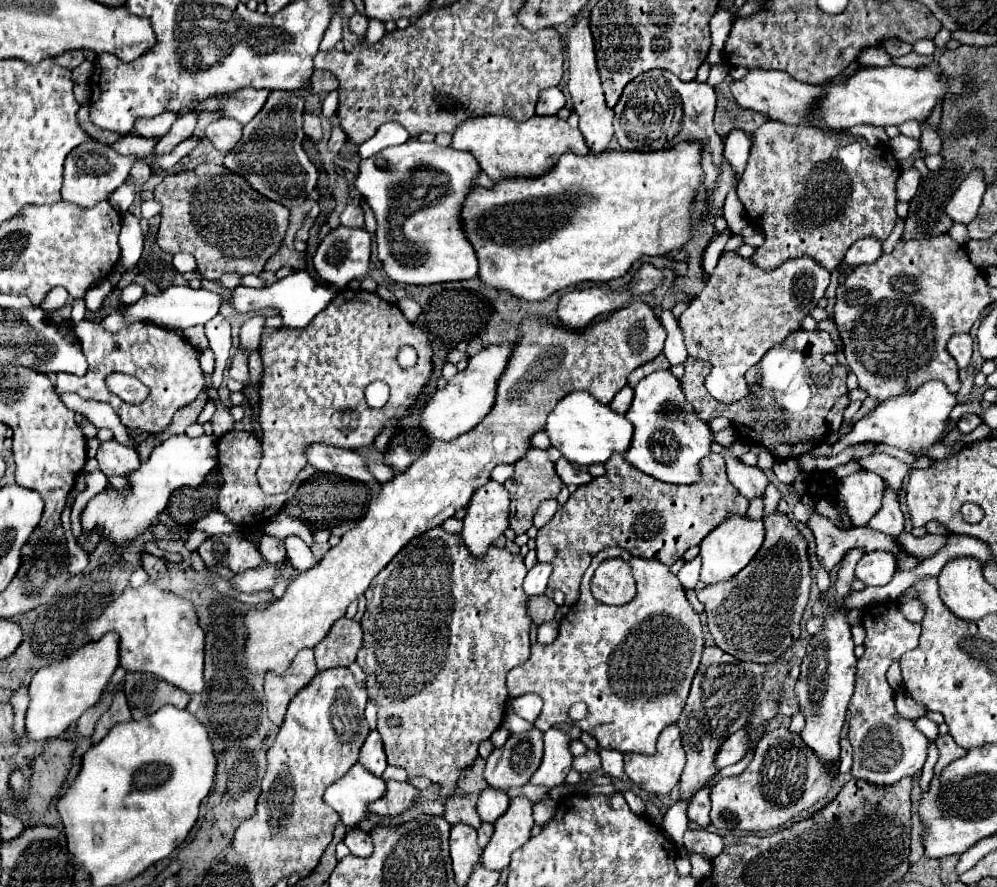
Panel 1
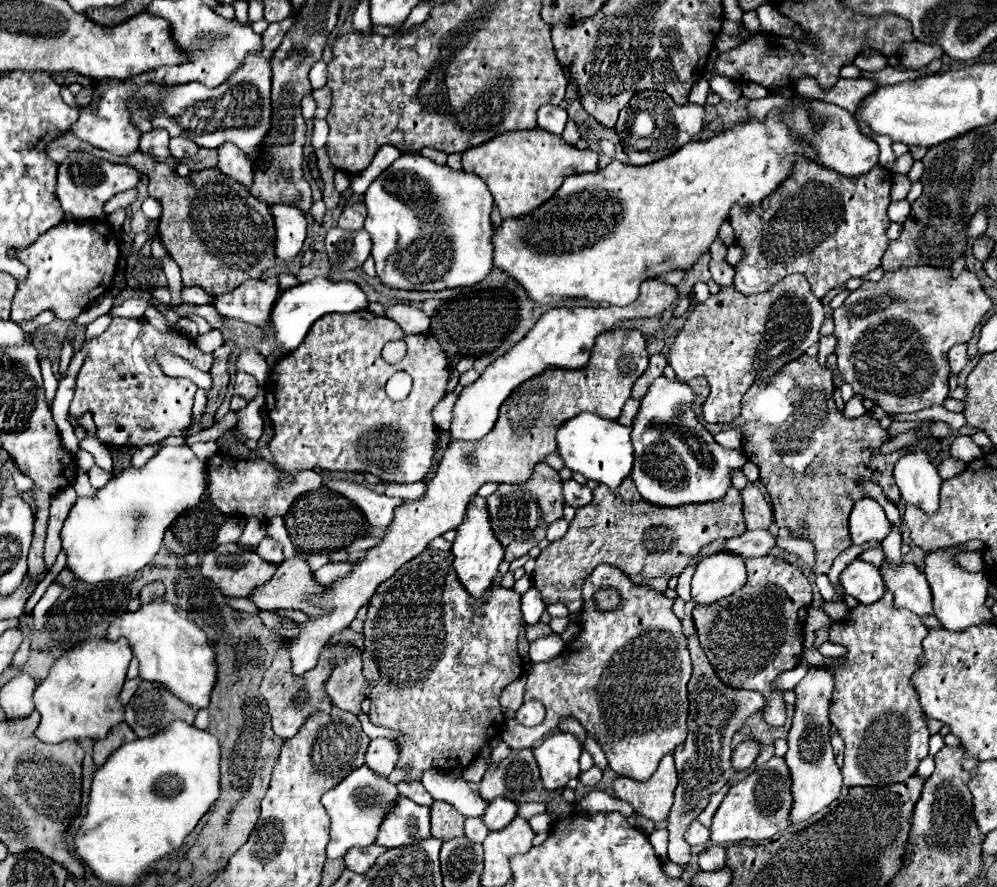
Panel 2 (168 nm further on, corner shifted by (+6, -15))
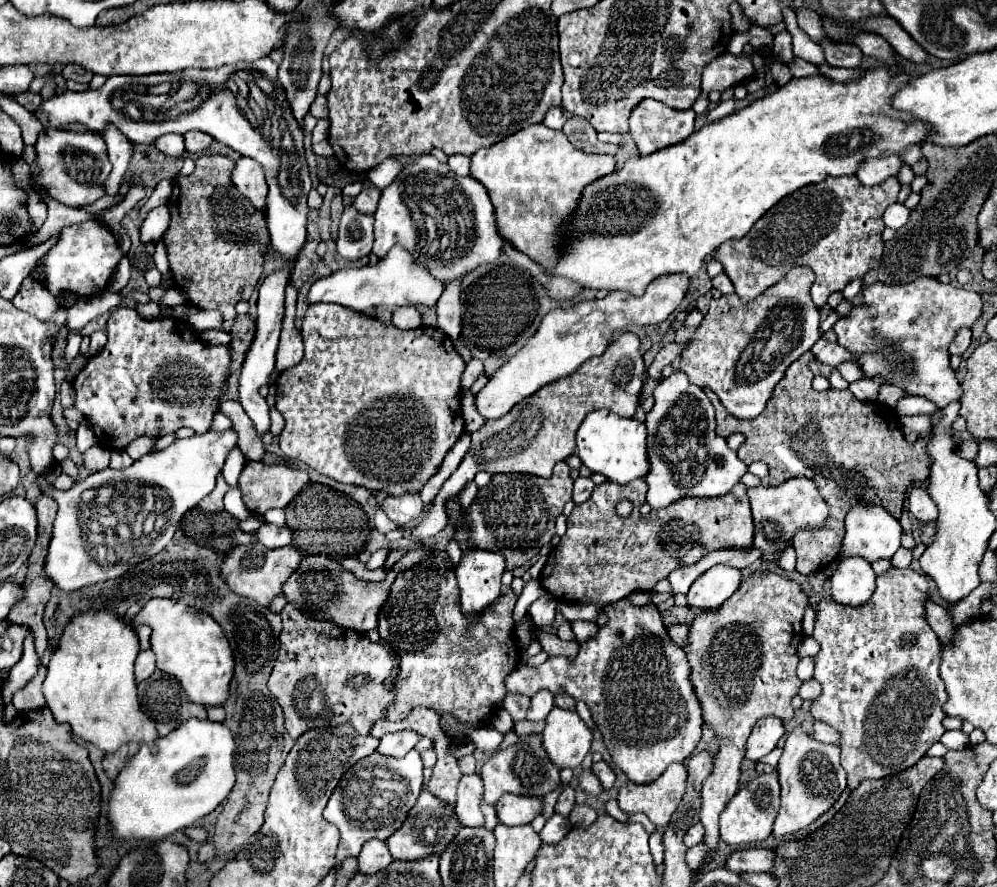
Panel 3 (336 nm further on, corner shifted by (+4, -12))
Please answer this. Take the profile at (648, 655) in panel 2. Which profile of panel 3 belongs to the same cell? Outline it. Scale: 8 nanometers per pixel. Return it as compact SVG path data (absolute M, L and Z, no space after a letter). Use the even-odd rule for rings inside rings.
M624 599L616 601L614 605L606 605L606 615L608 623L600 627L598 637L580 643L580 653L574 661L568 657L550 657L538 667L518 665L504 683L508 693L536 695L540 689L550 689L552 693L564 689L570 697L586 701L614 763L632 783L646 785L656 781L670 763L682 763L696 751L704 725L702 709L690 685L690 665L686 661L686 653L670 641L662 617L654 605L634 607Z

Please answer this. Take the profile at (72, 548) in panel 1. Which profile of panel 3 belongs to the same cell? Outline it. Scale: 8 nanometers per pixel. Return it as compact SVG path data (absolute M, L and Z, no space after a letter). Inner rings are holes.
M28 633L26 641L24 641L24 655L22 659L18 661L18 665L14 665L10 669L10 675L8 675L8 681L4 683L2 687L2 697L4 697L4 703L12 703L12 697L14 693L24 687L28 681L32 681L38 673L38 655L34 651L34 639L32 639L32 633Z

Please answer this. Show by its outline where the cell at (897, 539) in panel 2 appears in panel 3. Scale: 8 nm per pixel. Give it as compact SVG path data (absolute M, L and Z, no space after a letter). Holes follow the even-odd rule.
M892 567L876 579L876 591L864 605L844 607L826 597L816 607L812 637L820 643L820 651L814 657L814 679L822 685L822 695L814 701L810 713L840 733L838 747L842 751L842 767L848 773L848 789L856 789L864 779L882 779L912 767L946 731L942 727L946 689L938 671L942 645L926 621L926 599L928 579L924 575Z

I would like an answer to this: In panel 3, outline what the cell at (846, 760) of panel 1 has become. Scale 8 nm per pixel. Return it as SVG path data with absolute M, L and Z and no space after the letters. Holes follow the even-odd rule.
M814 721L814 729L810 733L816 741L824 741L824 743L838 743L840 735L838 731L834 731L830 725L822 723L822 721Z

